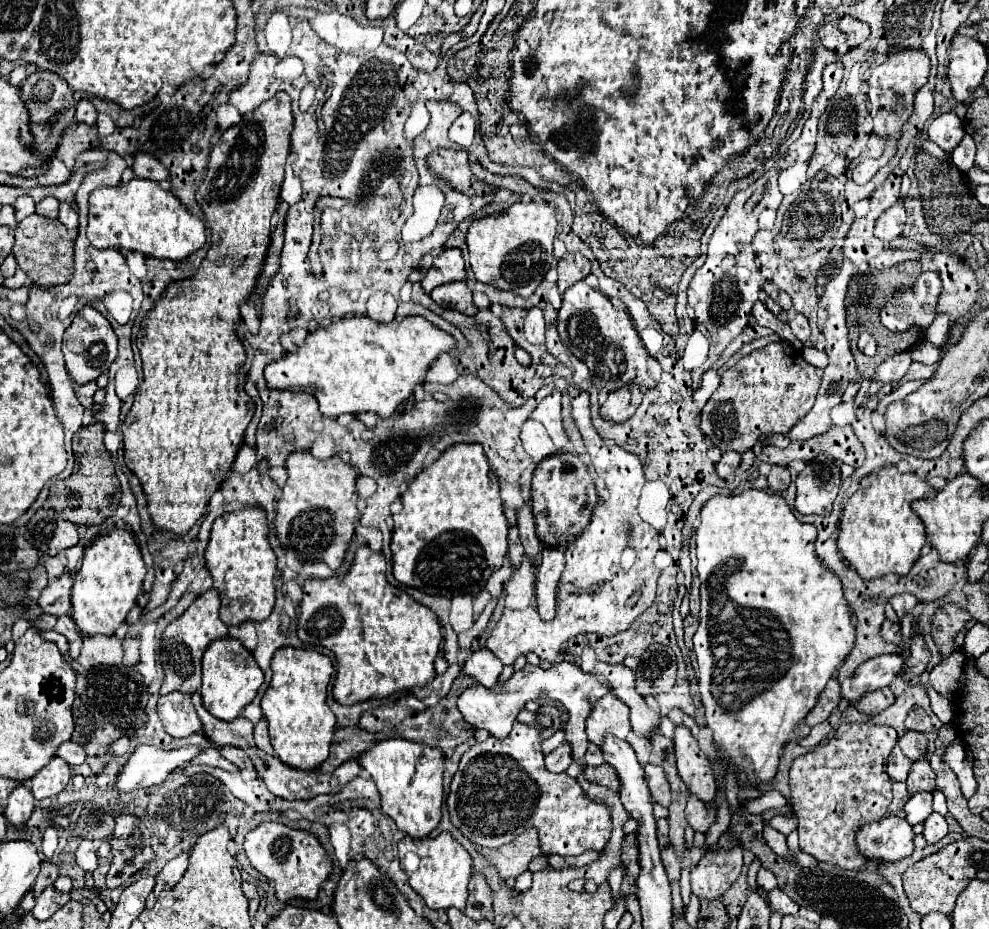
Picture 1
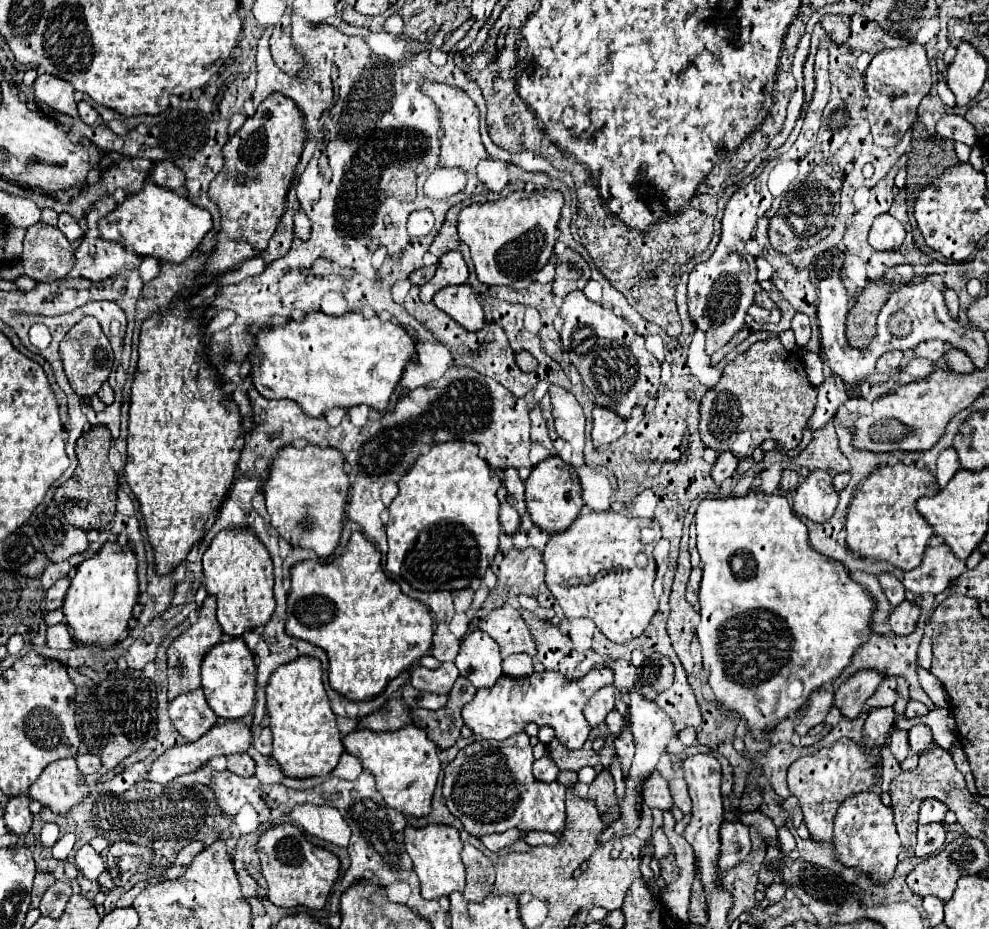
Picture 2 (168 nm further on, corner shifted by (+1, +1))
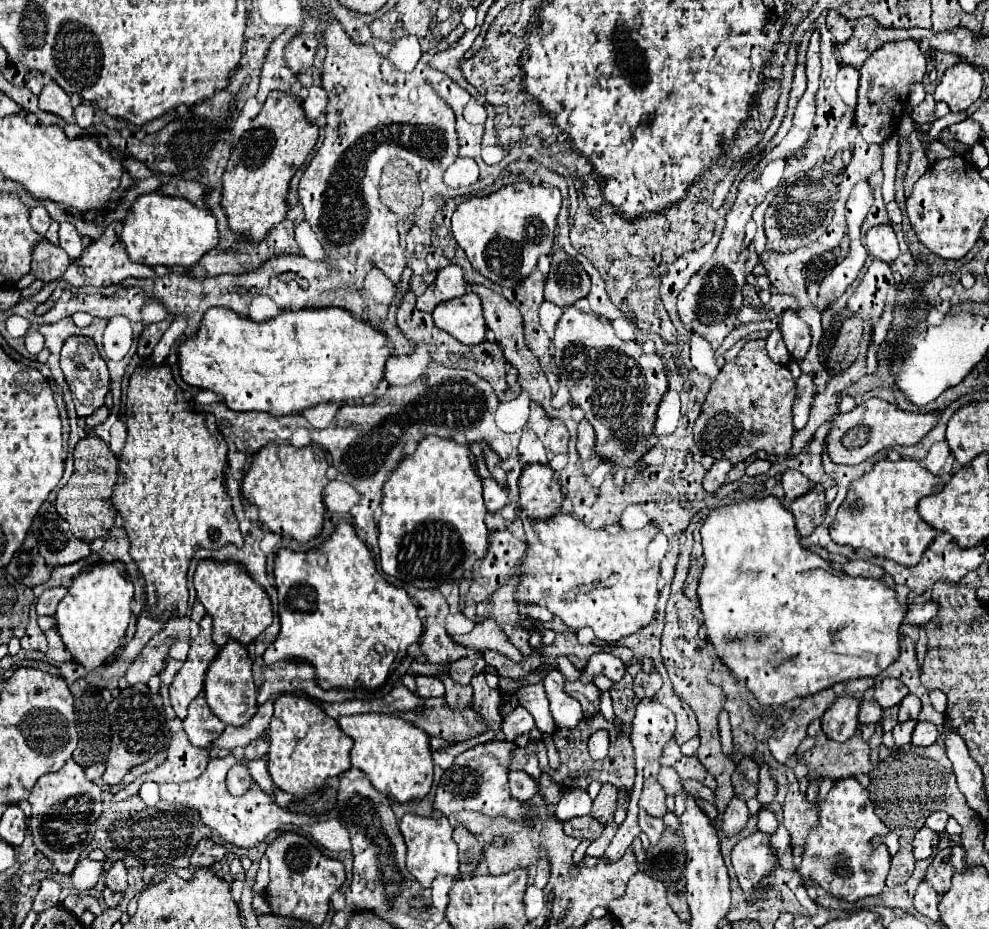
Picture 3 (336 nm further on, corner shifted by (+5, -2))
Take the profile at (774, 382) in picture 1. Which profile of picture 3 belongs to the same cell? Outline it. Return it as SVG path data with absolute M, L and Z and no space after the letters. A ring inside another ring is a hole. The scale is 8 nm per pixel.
M749 340L713 380L701 414L695 420L695 444L703 454L713 456L715 460L727 458L733 466L759 450L783 456L791 448L793 400L795 380L789 368L775 364L769 358L765 340Z

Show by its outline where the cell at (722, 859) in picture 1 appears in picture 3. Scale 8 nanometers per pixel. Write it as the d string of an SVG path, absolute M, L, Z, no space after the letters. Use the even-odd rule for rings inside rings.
M733 796L731 802L727 804L725 814L723 814L723 832L731 836L733 832L743 830L747 820L749 820L749 810L747 810L745 802L739 800L737 796Z

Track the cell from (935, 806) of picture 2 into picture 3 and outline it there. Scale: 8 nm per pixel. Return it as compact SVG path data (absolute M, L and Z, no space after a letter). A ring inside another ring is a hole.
M933 812L929 818L927 818L927 828L931 828L933 832L945 832L945 826L947 826L947 820L949 820L949 814L947 812Z

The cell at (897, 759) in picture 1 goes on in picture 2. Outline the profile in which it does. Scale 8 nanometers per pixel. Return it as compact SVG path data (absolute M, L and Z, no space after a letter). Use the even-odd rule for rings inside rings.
M893 731L889 737L889 751L901 763L909 755L909 743L907 743L907 731Z

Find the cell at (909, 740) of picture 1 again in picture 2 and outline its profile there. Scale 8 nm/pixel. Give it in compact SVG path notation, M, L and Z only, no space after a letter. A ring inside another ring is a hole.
M915 725L909 729L909 745L913 753L921 753L927 747L931 747L933 737L931 737L931 729L925 725Z

